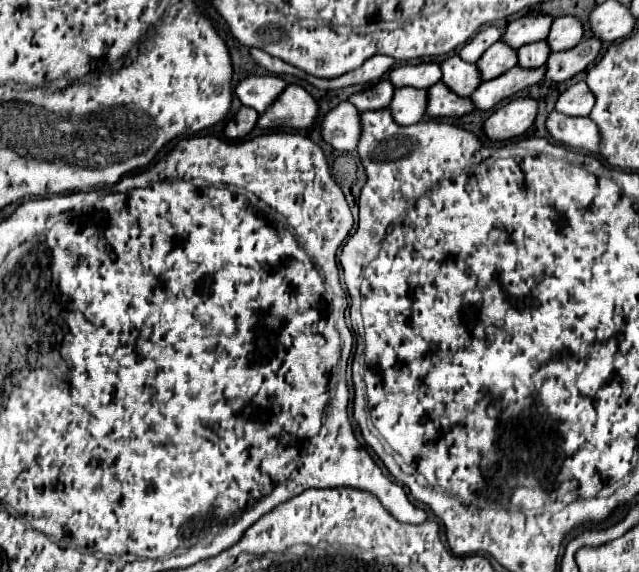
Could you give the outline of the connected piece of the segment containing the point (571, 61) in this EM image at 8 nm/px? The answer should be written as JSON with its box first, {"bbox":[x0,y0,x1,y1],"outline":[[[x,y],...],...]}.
{"bbox":[545,37,601,83],"outline":[[[595,37],[583,39],[581,43],[577,43],[573,49],[567,51],[559,51],[559,53],[551,53],[545,65],[545,81],[553,81],[553,83],[563,83],[569,77],[573,77],[579,71],[585,71],[585,67],[589,63],[595,61],[595,57],[599,55],[601,49],[601,41]]]}

